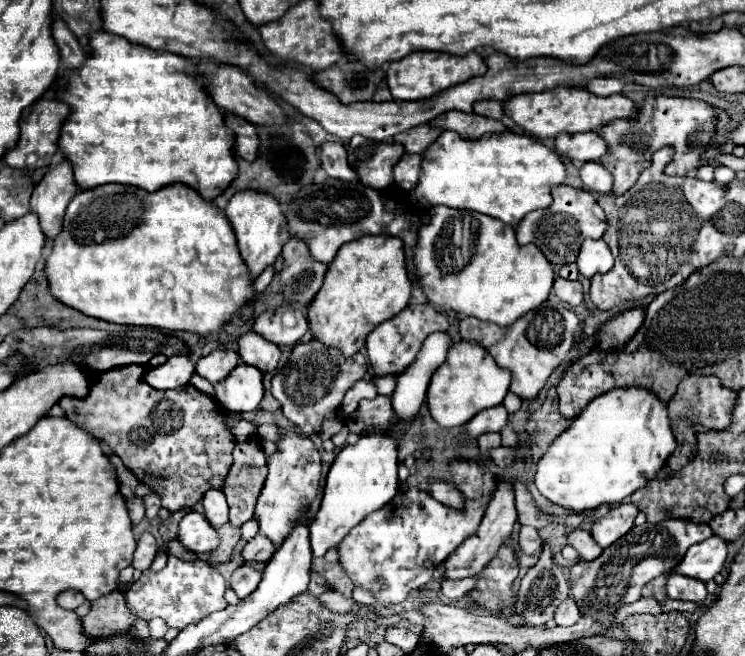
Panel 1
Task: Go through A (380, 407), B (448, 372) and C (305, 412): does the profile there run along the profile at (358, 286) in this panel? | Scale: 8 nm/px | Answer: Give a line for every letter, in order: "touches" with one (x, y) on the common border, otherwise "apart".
A: apart
B: apart
C: touches (336, 348)

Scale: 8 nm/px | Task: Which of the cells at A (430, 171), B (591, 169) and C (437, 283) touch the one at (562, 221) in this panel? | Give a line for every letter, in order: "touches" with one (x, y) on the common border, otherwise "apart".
A: touches (544, 207)
B: touches (589, 191)
C: touches (537, 247)

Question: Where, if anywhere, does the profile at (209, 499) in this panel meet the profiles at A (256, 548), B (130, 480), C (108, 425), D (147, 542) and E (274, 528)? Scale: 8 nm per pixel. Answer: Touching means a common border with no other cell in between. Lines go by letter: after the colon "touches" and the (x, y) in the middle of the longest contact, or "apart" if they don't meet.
A: apart
B: apart
C: touches (208, 491)
D: apart
E: apart

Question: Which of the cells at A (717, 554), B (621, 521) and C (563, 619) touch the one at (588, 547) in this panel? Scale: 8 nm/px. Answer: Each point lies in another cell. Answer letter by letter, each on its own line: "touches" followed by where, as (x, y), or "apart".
A: apart
B: touches (595, 540)
C: apart

